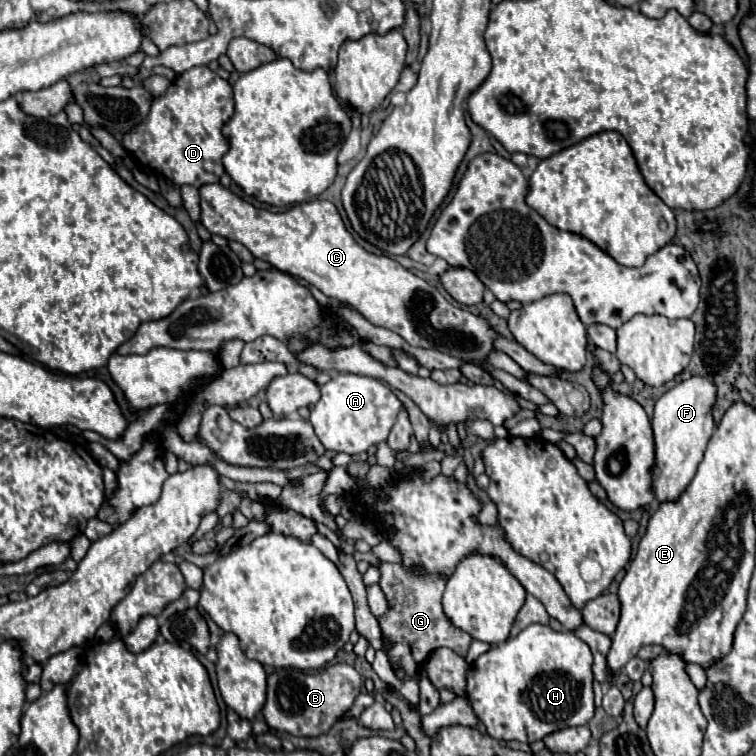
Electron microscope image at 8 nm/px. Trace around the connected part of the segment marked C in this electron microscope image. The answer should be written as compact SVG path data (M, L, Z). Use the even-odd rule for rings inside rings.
M220 183L202 185L198 189L200 193L200 221L212 235L222 235L228 241L242 243L256 259L272 263L276 269L286 271L290 275L298 275L312 283L316 289L320 289L324 295L334 297L342 303L348 303L356 307L372 325L386 327L398 335L402 335L410 345L424 347L424 349L438 349L450 357L458 357L464 361L482 361L486 353L492 351L492 341L498 337L498 333L480 317L462 311L448 303L444 295L424 279L416 277L408 269L404 269L398 261L386 257L386 255L374 255L368 253L362 245L358 245L352 237L352 233L346 229L338 209L330 201L310 201L310 203L298 203L290 207L284 213L272 213L266 209L258 209L252 203L246 203Z

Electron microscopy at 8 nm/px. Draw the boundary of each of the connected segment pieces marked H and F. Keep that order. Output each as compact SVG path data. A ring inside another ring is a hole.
M528 625L524 631L520 631L520 635L508 639L506 643L502 645L492 645L488 653L484 653L476 663L470 665L470 671L468 671L468 701L476 713L476 717L486 725L486 731L490 737L498 739L498 741L522 741L522 743L532 743L532 741L538 741L554 731L560 731L560 729L566 729L566 727L578 727L578 725L586 725L592 717L594 717L594 691L592 691L592 653L590 653L590 647L580 641L574 633L570 631L554 631L552 627L548 625Z
M690 377L680 385L664 393L654 407L652 429L656 459L652 467L652 491L658 503L676 501L692 481L698 463L702 461L704 449L714 433L712 405L716 401L716 387L706 377Z

